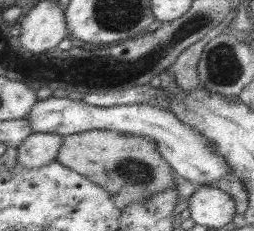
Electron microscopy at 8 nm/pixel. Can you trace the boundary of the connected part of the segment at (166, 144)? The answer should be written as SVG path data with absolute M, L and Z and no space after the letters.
M49 97L49 99L37 101L28 111L26 118L29 120L30 129L35 133L58 133L67 136L91 129L107 129L133 136L150 137L157 144L157 152L161 154L161 158L165 159L167 164L181 177L196 187L223 179L232 173L225 158L221 158L215 152L213 144L203 137L200 131L195 131L186 123L179 121L172 111L157 105L157 103L95 107L82 100Z

